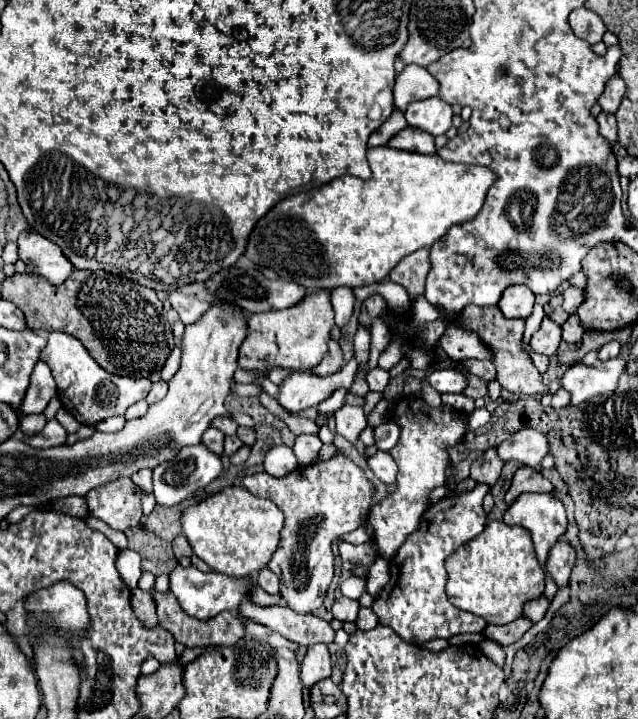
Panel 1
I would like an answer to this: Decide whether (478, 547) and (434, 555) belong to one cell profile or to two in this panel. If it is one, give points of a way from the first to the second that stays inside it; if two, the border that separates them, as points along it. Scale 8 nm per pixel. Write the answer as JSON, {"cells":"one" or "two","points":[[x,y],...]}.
{"cells":"two","points":[[488,522],[485,529],[476,538],[459,546],[444,563],[448,574],[445,586],[448,601],[456,609],[484,618],[488,625]]}

